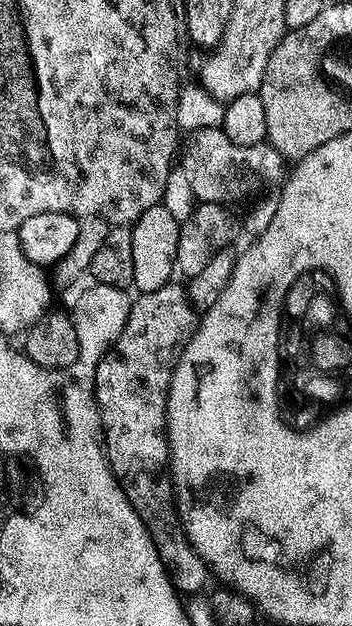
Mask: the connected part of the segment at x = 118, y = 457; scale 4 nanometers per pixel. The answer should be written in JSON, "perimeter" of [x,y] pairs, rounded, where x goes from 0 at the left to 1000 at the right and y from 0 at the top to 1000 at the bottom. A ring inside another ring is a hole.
{"perimeter":[[[486,449],[440,465],[401,466],[369,486],[364,519],[352,519],[352,532],[330,543],[310,564],[278,578],[278,588],[267,597],[267,639],[278,644],[278,658],[290,674],[301,735],[313,740],[341,781],[352,781],[375,813],[386,813],[398,832],[409,832],[443,871],[443,883],[489,935],[511,947],[571,946],[563,942],[582,935],[585,925],[591,927],[591,914],[585,899],[545,879],[517,843],[506,826],[506,807],[494,794],[494,773],[480,757],[438,757],[446,752],[469,754],[483,738],[483,706],[472,701],[472,642],[483,626],[483,610],[494,601],[489,575],[528,553],[554,527],[557,498],[540,489],[540,478],[514,450],[506,454],[503,449]]]}

